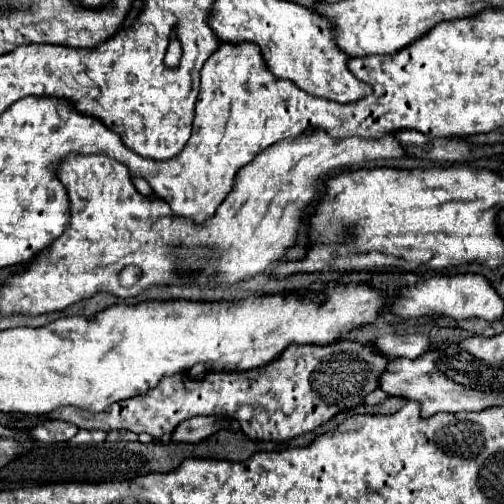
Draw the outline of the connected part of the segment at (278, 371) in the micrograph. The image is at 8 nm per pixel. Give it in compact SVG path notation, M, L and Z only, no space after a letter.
M335 341L329 345L289 345L269 365L241 371L221 373L207 371L201 379L177 373L161 377L157 387L149 393L129 397L129 401L117 401L101 413L85 413L83 409L61 407L43 419L67 421L79 429L101 429L105 433L113 429L127 429L133 433L149 433L161 437L173 433L173 429L195 415L223 415L239 421L243 433L251 439L287 441L295 435L313 431L329 421L333 415L357 407L363 397L379 387L379 377L389 363L371 345L355 341Z

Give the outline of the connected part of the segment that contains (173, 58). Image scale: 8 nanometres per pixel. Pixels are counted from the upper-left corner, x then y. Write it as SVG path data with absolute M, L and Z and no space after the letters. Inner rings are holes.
M173 37L171 43L169 43L169 49L167 49L167 55L165 55L165 65L167 67L175 67L179 63L179 57L181 57L181 45L179 41Z

